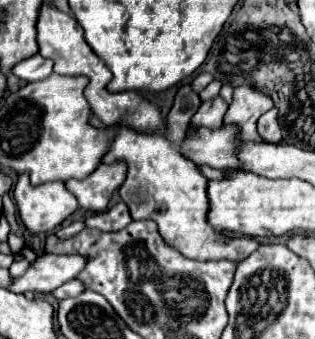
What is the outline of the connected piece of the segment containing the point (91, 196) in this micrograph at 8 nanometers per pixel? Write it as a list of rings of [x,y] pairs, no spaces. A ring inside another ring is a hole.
[[[117,162],[111,166],[99,164],[99,168],[95,172],[91,172],[87,178],[67,180],[65,186],[69,188],[69,192],[73,192],[73,196],[77,198],[77,202],[83,210],[103,212],[107,208],[113,192],[123,184],[125,172],[127,172],[127,168],[123,166],[123,162]]]

